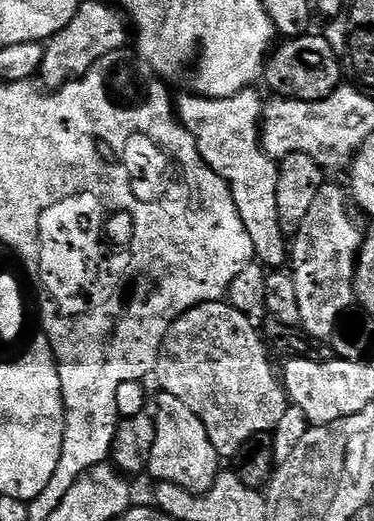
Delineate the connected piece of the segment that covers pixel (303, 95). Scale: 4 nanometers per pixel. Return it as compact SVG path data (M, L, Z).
M308 32L299 38L280 41L268 54L262 81L267 82L272 95L302 102L316 102L329 97L344 81L343 70L339 67L340 55L329 44L326 36L315 33Z

